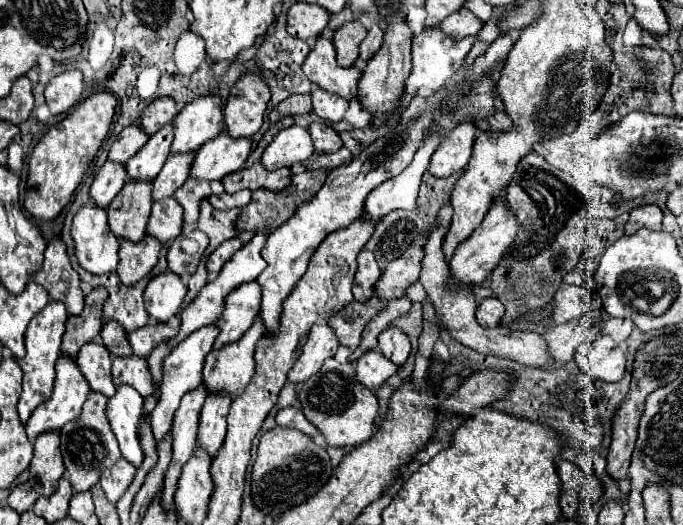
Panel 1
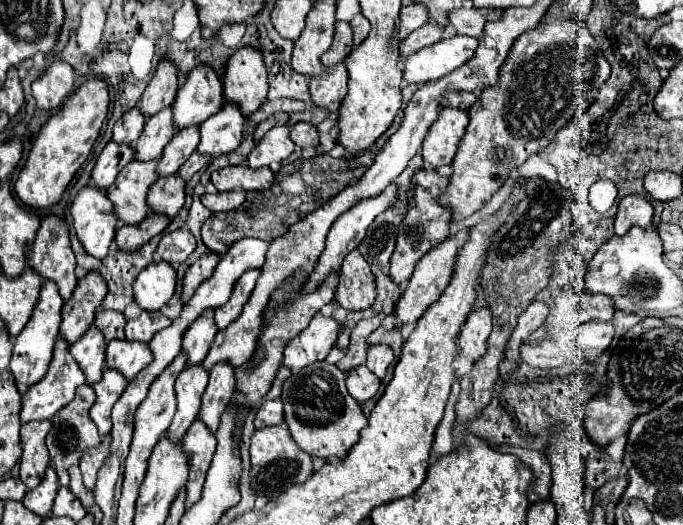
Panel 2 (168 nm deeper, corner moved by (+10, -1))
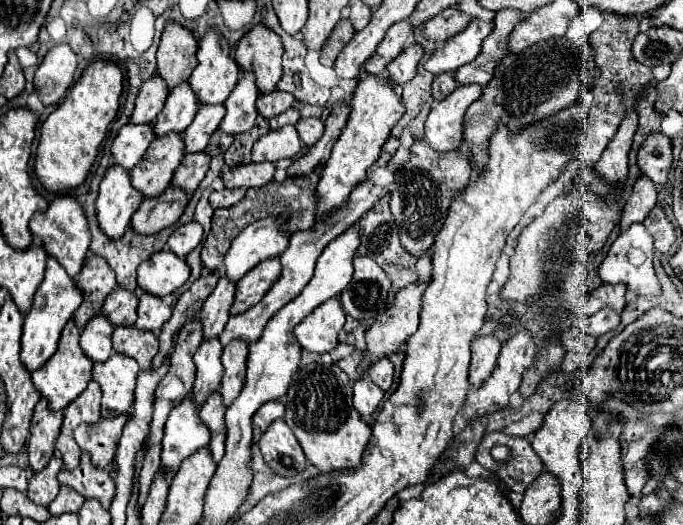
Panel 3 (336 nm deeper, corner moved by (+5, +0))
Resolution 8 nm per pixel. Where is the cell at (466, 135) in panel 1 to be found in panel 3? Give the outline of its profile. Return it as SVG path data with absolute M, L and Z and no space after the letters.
M459 85L451 95L439 101L425 119L425 141L437 151L459 149L465 111L479 95L479 85Z

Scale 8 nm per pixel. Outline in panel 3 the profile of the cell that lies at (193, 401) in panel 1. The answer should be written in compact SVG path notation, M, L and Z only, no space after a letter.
M215 337L213 341L203 341L193 355L197 365L197 379L191 389L191 395L201 405L209 393L219 389L219 381L223 379L223 365L221 365L221 343Z

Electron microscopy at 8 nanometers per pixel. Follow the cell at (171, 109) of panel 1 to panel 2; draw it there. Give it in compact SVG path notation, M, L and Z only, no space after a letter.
M162 60L160 66L156 68L154 78L146 86L146 90L138 102L138 108L142 108L142 114L146 118L154 116L156 112L168 108L174 102L178 86L180 86L178 84L178 72L176 72L174 64Z

